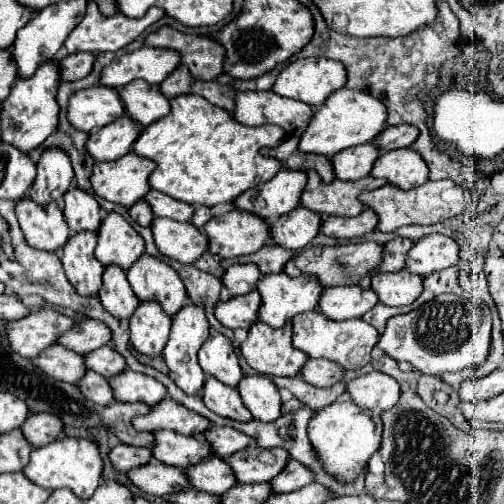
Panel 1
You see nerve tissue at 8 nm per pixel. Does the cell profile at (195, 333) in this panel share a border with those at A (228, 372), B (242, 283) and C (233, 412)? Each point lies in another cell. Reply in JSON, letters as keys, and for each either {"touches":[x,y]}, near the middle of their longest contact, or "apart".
{"A":{"touches":[197,355]},"B":"apart","C":{"touches":[203,384]}}

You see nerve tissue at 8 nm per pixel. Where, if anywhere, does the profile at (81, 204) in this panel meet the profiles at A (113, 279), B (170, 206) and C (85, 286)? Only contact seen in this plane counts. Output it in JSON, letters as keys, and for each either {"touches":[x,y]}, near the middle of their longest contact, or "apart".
{"A":"apart","B":"apart","C":{"touches":[83,231]}}

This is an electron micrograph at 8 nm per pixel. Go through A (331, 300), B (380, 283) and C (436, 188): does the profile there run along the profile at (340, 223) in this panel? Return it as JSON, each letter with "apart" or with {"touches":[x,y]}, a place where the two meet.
{"A":"apart","B":"apart","C":{"touches":[375,215]}}

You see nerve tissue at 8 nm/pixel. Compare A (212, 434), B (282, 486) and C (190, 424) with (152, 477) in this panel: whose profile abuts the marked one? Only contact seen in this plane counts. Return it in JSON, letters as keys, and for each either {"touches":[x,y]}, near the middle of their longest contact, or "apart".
{"A":"apart","B":"apart","C":"apart"}

